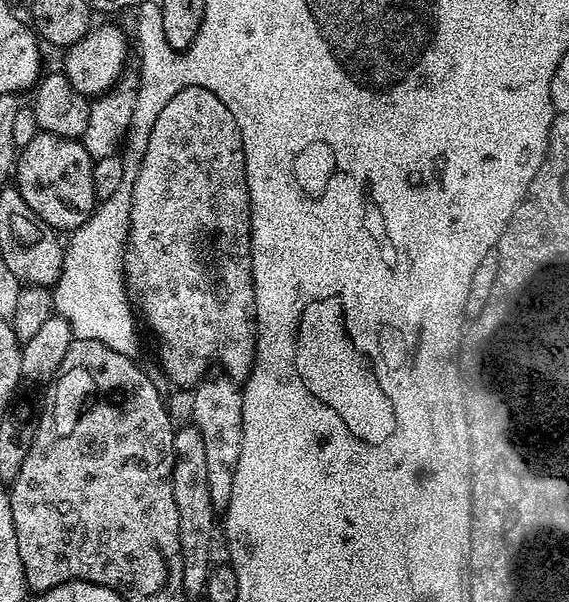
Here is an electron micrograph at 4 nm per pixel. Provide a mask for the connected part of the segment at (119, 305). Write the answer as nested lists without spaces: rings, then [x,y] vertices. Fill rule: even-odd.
[[[126,174],[126,182],[120,182],[114,198],[108,196],[101,199],[88,220],[73,230],[67,237],[70,239],[65,239],[62,271],[52,290],[57,317],[67,322],[74,338],[108,344],[108,348],[133,359],[139,357],[138,334],[134,331],[135,315],[128,301],[124,259],[126,238],[130,234],[130,205],[135,180],[134,174]]]

